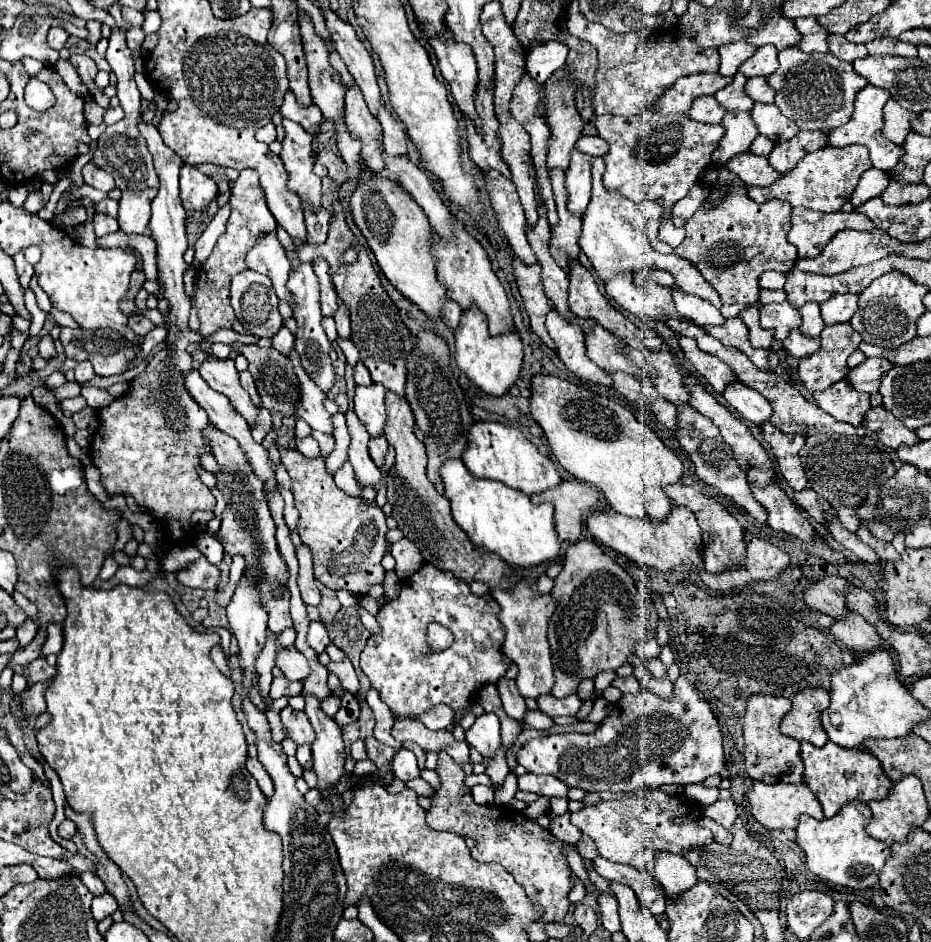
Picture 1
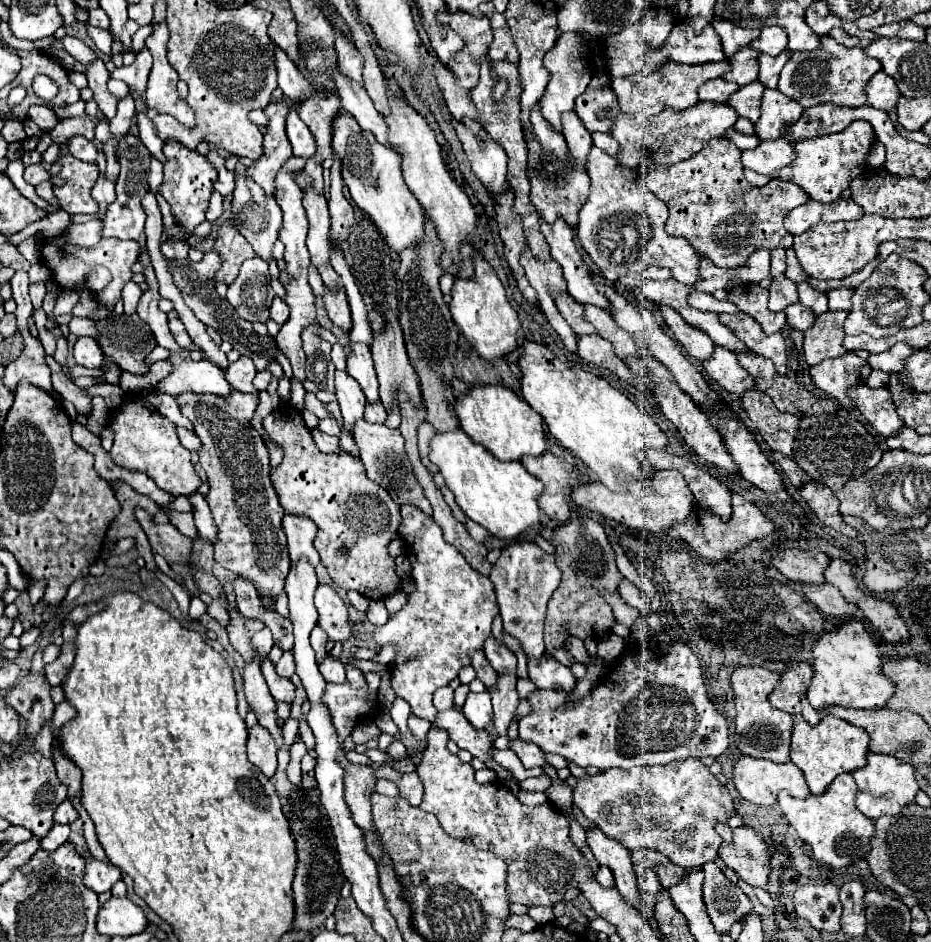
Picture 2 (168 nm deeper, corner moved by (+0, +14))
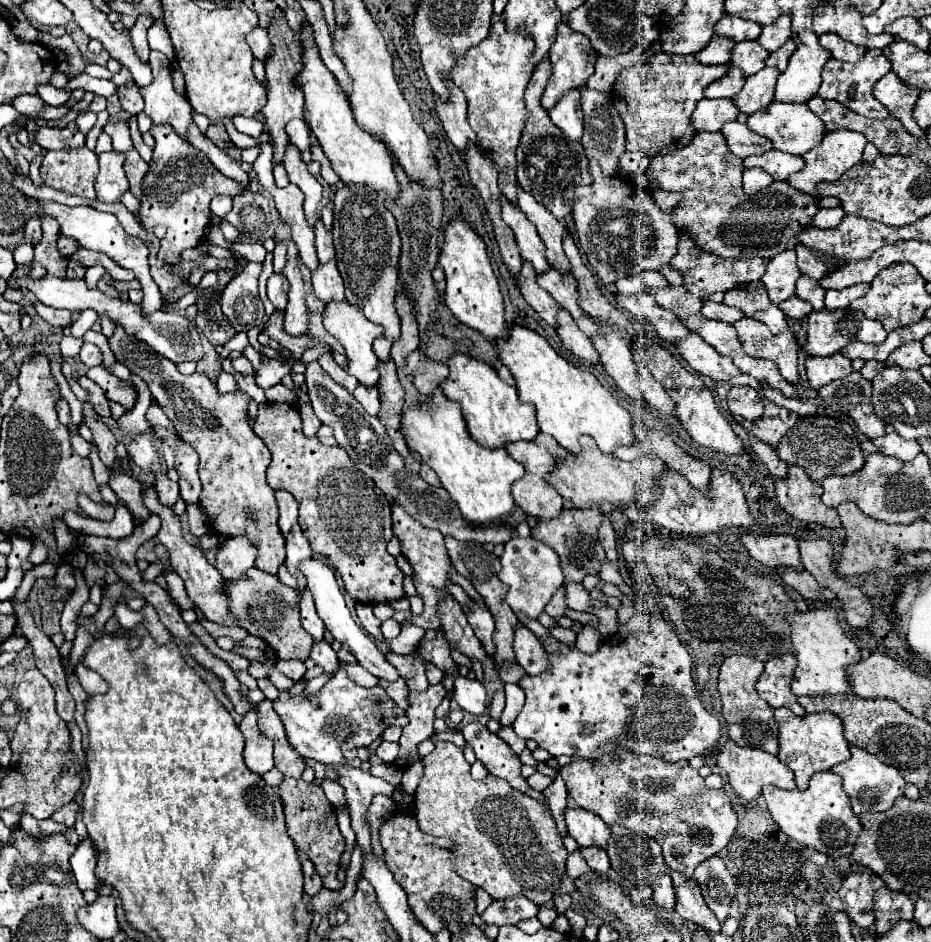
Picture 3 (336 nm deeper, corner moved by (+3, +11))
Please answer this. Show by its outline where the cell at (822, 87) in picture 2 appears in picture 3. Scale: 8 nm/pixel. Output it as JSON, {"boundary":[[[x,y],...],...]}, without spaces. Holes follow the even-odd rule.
{"boundary":[[[867,50],[867,54],[855,62],[839,62],[839,60],[829,60],[823,68],[823,82],[819,88],[819,96],[821,98],[829,98],[829,100],[837,100],[843,106],[847,106],[849,110],[867,116],[867,118],[887,118],[889,112],[887,108],[871,94],[875,82],[885,76],[887,72],[891,72],[891,62],[883,56],[881,50]]]}

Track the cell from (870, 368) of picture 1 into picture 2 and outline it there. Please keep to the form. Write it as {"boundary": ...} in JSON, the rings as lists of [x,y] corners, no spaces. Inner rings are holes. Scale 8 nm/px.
{"boundary":[[[896,343],[890,351],[878,353],[878,355],[868,355],[868,363],[872,369],[886,371],[886,373],[898,373],[898,369],[904,369],[904,357],[912,353],[914,349],[908,349],[908,345]]]}

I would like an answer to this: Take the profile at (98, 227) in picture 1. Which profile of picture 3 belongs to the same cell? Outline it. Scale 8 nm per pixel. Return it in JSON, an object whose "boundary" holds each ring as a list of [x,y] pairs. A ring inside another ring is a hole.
{"boundary":[[[105,152],[99,154],[99,174],[97,174],[97,200],[101,202],[117,202],[123,192],[127,192],[127,178],[123,172],[125,154],[121,152]]]}

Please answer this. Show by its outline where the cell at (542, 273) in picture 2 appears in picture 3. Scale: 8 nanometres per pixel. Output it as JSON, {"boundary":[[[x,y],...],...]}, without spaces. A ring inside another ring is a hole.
{"boundary":[[[501,196],[501,208],[503,208],[503,220],[515,232],[521,258],[531,262],[537,274],[545,272],[549,268],[549,262],[545,260],[545,246],[541,244],[541,238],[537,236],[537,230],[533,228],[533,224],[529,224],[521,208],[515,202],[509,202],[505,196]]]}

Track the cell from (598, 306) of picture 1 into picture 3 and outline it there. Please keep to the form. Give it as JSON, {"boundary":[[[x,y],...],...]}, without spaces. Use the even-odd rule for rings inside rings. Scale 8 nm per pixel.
{"boundary":[[[519,188],[517,202],[519,202],[521,210],[525,212],[525,216],[529,218],[529,222],[537,228],[537,232],[545,244],[545,256],[547,256],[549,264],[557,270],[567,272],[569,260],[565,258],[563,248],[561,248],[565,226],[545,206],[537,204],[537,200],[533,200],[533,196],[529,192],[525,192],[523,188]]]}

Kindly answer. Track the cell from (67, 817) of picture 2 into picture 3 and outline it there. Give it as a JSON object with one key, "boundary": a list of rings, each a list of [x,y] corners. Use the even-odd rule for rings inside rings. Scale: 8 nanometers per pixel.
{"boundary":[[[69,802],[69,804],[65,804],[63,808],[59,808],[51,818],[53,818],[55,822],[61,822],[61,824],[65,824],[65,826],[71,828],[71,826],[75,824],[77,812],[79,812],[79,804],[77,804],[77,802]]]}

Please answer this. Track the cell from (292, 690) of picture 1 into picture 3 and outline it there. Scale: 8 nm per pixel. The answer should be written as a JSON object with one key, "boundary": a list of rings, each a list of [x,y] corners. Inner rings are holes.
{"boundary":[[[277,660],[277,670],[287,678],[291,678],[293,682],[299,682],[307,668],[301,660]]]}

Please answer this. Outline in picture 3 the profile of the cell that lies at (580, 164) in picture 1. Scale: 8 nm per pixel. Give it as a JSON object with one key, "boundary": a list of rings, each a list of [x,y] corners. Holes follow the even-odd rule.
{"boundary":[[[575,88],[575,90],[569,90],[561,96],[561,100],[549,110],[549,116],[553,120],[553,124],[557,128],[563,130],[563,134],[569,138],[569,140],[581,140],[581,134],[583,134],[583,112],[581,112],[581,90]]]}

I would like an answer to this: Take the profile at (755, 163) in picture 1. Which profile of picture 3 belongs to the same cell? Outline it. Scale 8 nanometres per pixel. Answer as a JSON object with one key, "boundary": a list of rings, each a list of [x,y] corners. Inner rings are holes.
{"boundary":[[[769,150],[761,156],[745,158],[745,168],[763,168],[775,180],[787,180],[793,172],[799,172],[801,168],[805,168],[805,160],[801,156],[785,154],[781,150]]]}

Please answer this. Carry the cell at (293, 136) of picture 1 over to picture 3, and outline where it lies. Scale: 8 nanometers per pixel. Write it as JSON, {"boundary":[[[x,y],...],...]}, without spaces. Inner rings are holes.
{"boundary":[[[291,120],[287,124],[287,134],[289,134],[289,142],[295,144],[301,152],[311,146],[311,128],[307,126],[305,120]]]}

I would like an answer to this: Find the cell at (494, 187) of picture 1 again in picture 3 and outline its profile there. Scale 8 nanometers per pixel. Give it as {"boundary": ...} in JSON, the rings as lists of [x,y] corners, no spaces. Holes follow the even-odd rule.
{"boundary":[[[449,84],[447,88],[449,88],[449,100],[443,102],[439,96],[435,96],[435,110],[437,110],[439,120],[443,122],[447,136],[451,138],[455,148],[463,152],[467,148],[467,142],[477,144],[477,136],[467,122],[465,94],[455,84]]]}

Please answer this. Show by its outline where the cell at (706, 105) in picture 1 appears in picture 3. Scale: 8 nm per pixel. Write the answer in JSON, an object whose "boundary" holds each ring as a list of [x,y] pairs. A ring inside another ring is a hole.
{"boundary":[[[729,66],[729,72],[705,88],[705,98],[733,98],[745,84],[745,74],[737,66]]]}

